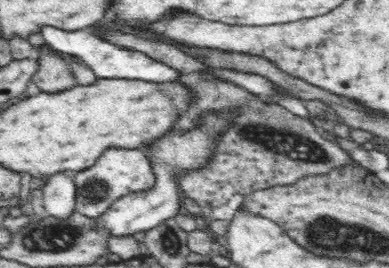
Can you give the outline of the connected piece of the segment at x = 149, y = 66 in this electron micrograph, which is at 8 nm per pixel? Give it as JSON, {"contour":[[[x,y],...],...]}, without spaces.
{"contour":[[[43,26],[40,32],[45,38],[47,45],[63,55],[79,56],[98,78],[127,78],[129,80],[135,79],[147,82],[173,82],[173,80],[180,80],[179,73],[171,69],[171,66],[161,64],[141,52],[119,47],[109,41],[103,41],[95,37],[90,32],[90,29],[67,31],[51,26]]]}

